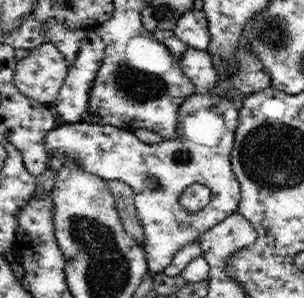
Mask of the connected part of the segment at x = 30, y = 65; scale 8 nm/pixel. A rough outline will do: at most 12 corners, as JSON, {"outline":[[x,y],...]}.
{"outline":[[43,42],[18,62],[18,89],[53,104],[69,66]]}

